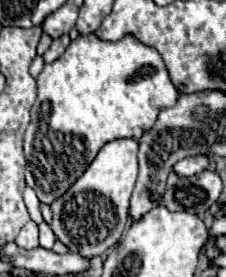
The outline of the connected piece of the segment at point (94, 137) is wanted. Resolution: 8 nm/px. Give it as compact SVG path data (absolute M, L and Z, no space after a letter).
M79 35L75 41L69 43L65 53L43 67L37 77L37 99L31 107L31 123L25 133L25 159L27 171L25 179L27 185L37 193L39 201L51 205L57 197L69 191L69 187L85 173L85 169L93 163L99 149L121 137L139 139L145 131L155 125L157 115L173 107L179 99L175 91L167 67L161 55L137 39L121 39L119 43L109 43L91 35Z

